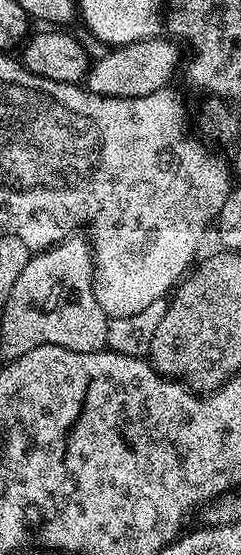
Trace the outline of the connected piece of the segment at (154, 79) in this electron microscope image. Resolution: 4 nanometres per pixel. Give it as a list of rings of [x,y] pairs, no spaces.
[[[169,38],[140,40],[135,44],[122,44],[114,47],[106,56],[92,61],[83,81],[84,87],[96,96],[111,98],[143,98],[152,92],[162,91],[173,76],[173,71],[182,63],[178,45]]]

